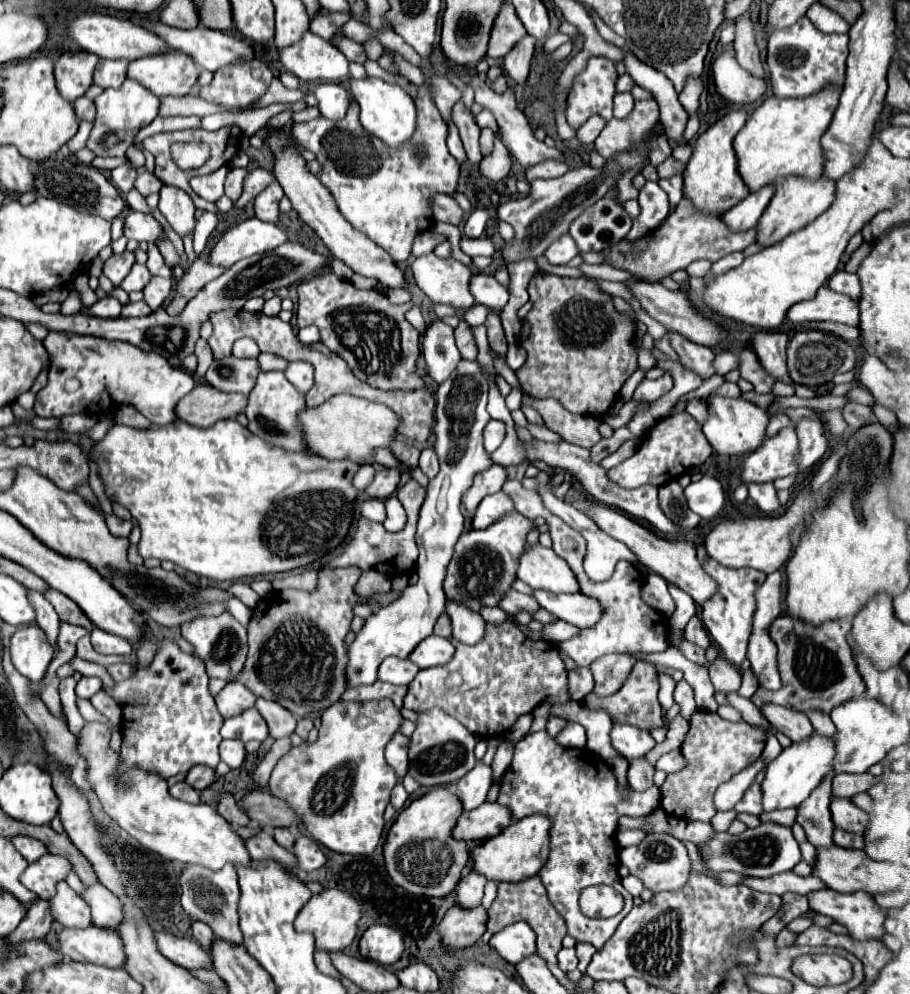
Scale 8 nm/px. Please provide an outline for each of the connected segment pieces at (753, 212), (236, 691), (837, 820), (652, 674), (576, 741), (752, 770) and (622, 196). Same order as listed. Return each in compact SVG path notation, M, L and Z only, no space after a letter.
M774 183L750 193L744 201L740 201L738 205L734 205L724 213L724 221L728 223L728 227L732 227L732 231L746 231L756 227L774 193L776 193Z
M228 683L224 691L216 695L216 707L224 719L240 715L244 709L252 707L256 695L240 683Z
M832 797L830 811L832 811L832 821L838 829L852 831L852 833L864 833L866 831L868 813L862 811L860 807L856 807L852 803L852 799Z
M638 661L628 677L628 681L622 685L622 689L610 697L596 697L596 695L586 695L584 697L584 703L592 703L592 707L608 707L608 713L612 715L614 721L626 721L626 723L632 723L632 725L638 725L640 729L650 729L650 727L662 727L664 721L662 721L662 707L658 703L658 689L660 689L660 683L658 683L658 673L656 669L646 663L646 661Z
M568 723L566 729L556 737L556 743L562 747L586 747L586 731L580 727L580 723Z
M760 757L752 765L748 765L744 771L734 775L728 783L722 783L716 791L716 809L718 811L728 811L734 809L734 805L744 797L746 789L756 781L756 775L760 771L766 771L768 763Z
M624 175L624 179L618 185L618 203L624 205L630 199L638 199L639 191L632 187L632 175Z

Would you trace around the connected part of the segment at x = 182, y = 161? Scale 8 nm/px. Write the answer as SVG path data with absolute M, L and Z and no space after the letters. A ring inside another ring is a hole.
M176 143L172 145L172 155L178 167L194 169L194 167L200 167L208 159L210 151L206 143Z

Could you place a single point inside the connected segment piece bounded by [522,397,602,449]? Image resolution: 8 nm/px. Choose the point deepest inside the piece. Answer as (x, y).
(578, 429)

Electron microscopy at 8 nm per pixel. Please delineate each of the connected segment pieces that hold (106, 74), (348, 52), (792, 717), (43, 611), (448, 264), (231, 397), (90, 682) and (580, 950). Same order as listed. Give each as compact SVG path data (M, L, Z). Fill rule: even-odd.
M100 59L94 71L94 83L108 89L108 87L120 87L128 73L128 59Z
M334 37L333 44L346 55L350 62L364 64L367 60L366 53L361 44L346 37Z
M764 703L760 707L760 711L772 723L772 727L776 731L782 731L792 741L806 739L814 731L810 719L800 711L794 711L794 709L782 707L782 705L774 705L774 703Z
M30 591L32 595L32 605L36 607L36 615L38 615L38 625L46 631L48 635L48 641L52 643L54 647L54 657L58 655L58 633L60 633L60 619L54 611L54 607L44 599L42 593L36 593L36 591Z
M426 253L410 265L416 285L430 297L432 303L446 303L452 307L472 307L474 299L468 293L470 271L456 259L440 259Z
M198 385L180 401L176 417L178 421L186 421L190 425L210 427L222 419L236 419L240 413L244 413L246 405L246 395L224 393L210 385Z
M82 677L76 685L76 695L90 699L94 693L102 689L102 681L98 677Z
M576 943L576 955L578 955L578 959L580 959L578 969L580 969L582 973L586 971L586 967L588 967L588 963L590 963L590 959L592 959L594 953L596 953L596 947L594 947L594 945L588 945L588 943Z

